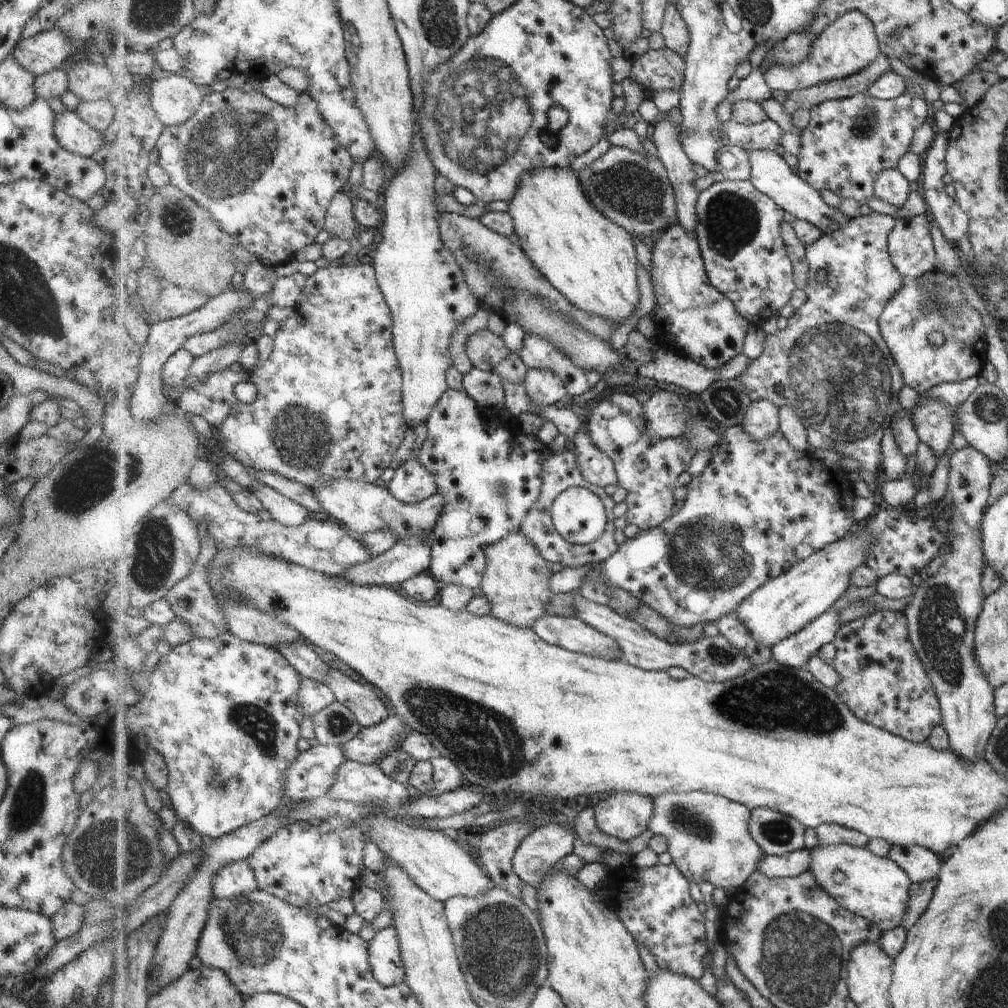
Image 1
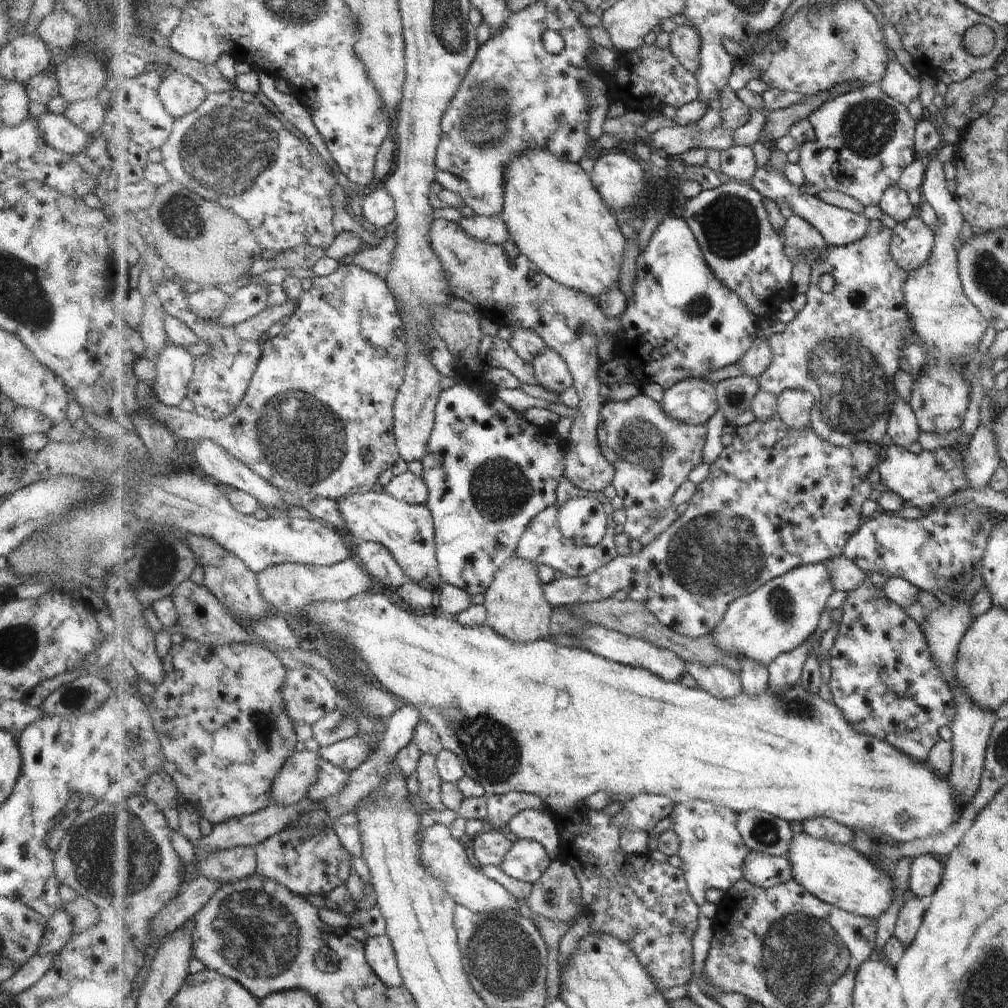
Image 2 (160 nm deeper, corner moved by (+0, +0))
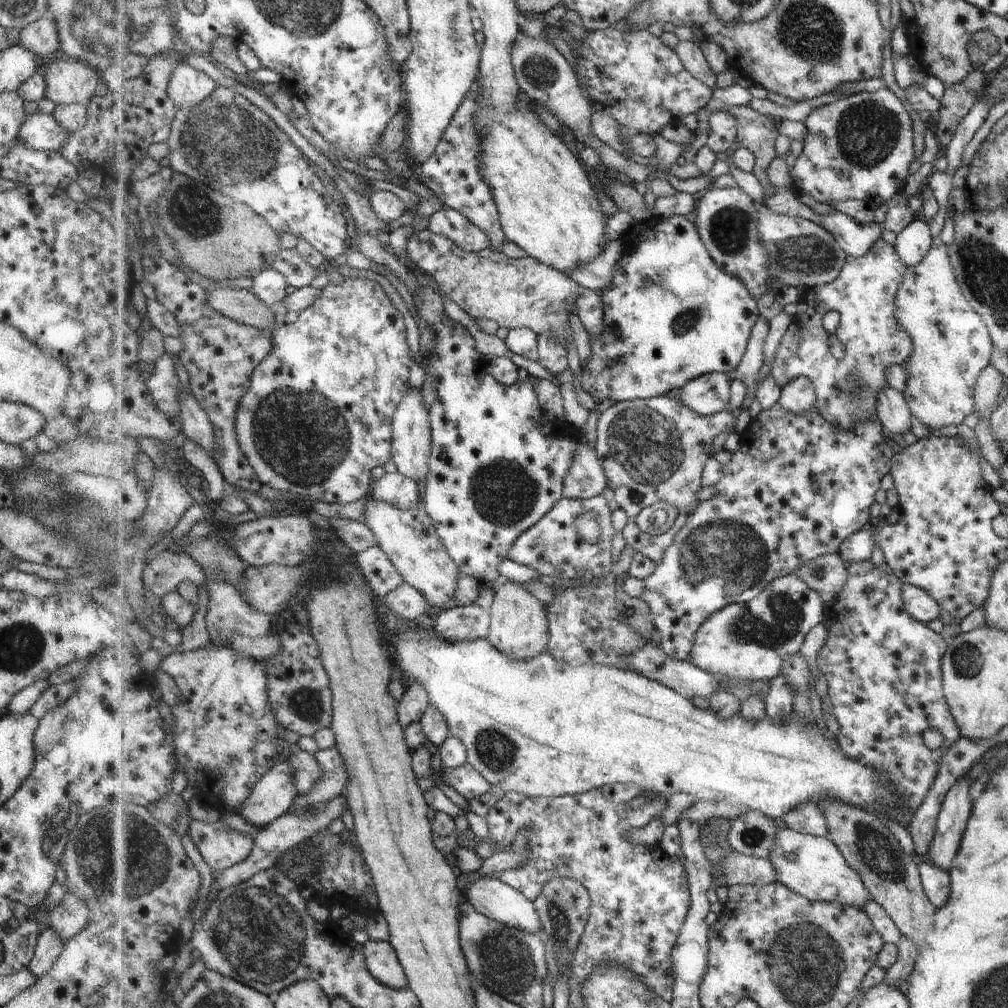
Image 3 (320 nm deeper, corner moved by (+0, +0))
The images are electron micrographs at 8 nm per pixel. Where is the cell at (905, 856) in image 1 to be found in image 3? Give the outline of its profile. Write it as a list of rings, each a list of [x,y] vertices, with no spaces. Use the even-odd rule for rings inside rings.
[[[929,860],[916,862],[922,888],[925,890],[930,903],[938,910],[948,899],[950,891],[948,874],[944,870],[931,865]]]

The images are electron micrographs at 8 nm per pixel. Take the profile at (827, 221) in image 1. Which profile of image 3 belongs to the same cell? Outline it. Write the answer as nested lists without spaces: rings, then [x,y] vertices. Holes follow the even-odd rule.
[[[840,211],[829,216],[820,216],[825,227],[838,241],[839,246],[855,258],[865,256],[881,239],[883,224],[877,222],[859,224]]]

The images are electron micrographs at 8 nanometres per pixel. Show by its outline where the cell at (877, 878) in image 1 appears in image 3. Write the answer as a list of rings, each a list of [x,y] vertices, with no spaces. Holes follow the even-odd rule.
[[[789,827],[780,829],[768,859],[775,867],[777,882],[787,885],[799,896],[812,901],[840,902],[859,908],[873,901],[859,873],[847,864],[839,847],[828,838],[798,833]]]

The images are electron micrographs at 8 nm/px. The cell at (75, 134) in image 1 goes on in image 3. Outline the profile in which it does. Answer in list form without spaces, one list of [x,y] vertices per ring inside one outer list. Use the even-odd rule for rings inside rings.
[[[36,111],[25,115],[16,138],[29,149],[57,151],[68,134],[50,114]]]

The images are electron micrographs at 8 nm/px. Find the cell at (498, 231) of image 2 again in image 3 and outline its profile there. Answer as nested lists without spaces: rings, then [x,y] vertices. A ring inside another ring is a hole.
[[[455,209],[435,212],[429,218],[428,229],[450,238],[472,253],[491,248],[488,234]]]

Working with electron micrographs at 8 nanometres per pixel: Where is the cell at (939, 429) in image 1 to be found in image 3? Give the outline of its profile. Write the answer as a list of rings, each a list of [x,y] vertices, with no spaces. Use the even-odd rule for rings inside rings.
[[[938,236],[935,237],[930,251],[923,256],[923,260],[920,260],[914,267],[907,267],[902,286],[898,290],[896,304],[898,306],[897,320],[906,329],[912,342],[912,351],[905,364],[907,386],[903,393],[910,414],[929,430],[937,430],[943,426],[957,426],[963,422],[965,416],[974,412],[972,399],[974,384],[977,375],[988,365],[992,342],[979,315],[973,312],[970,304],[962,295],[955,280],[946,245]]]

